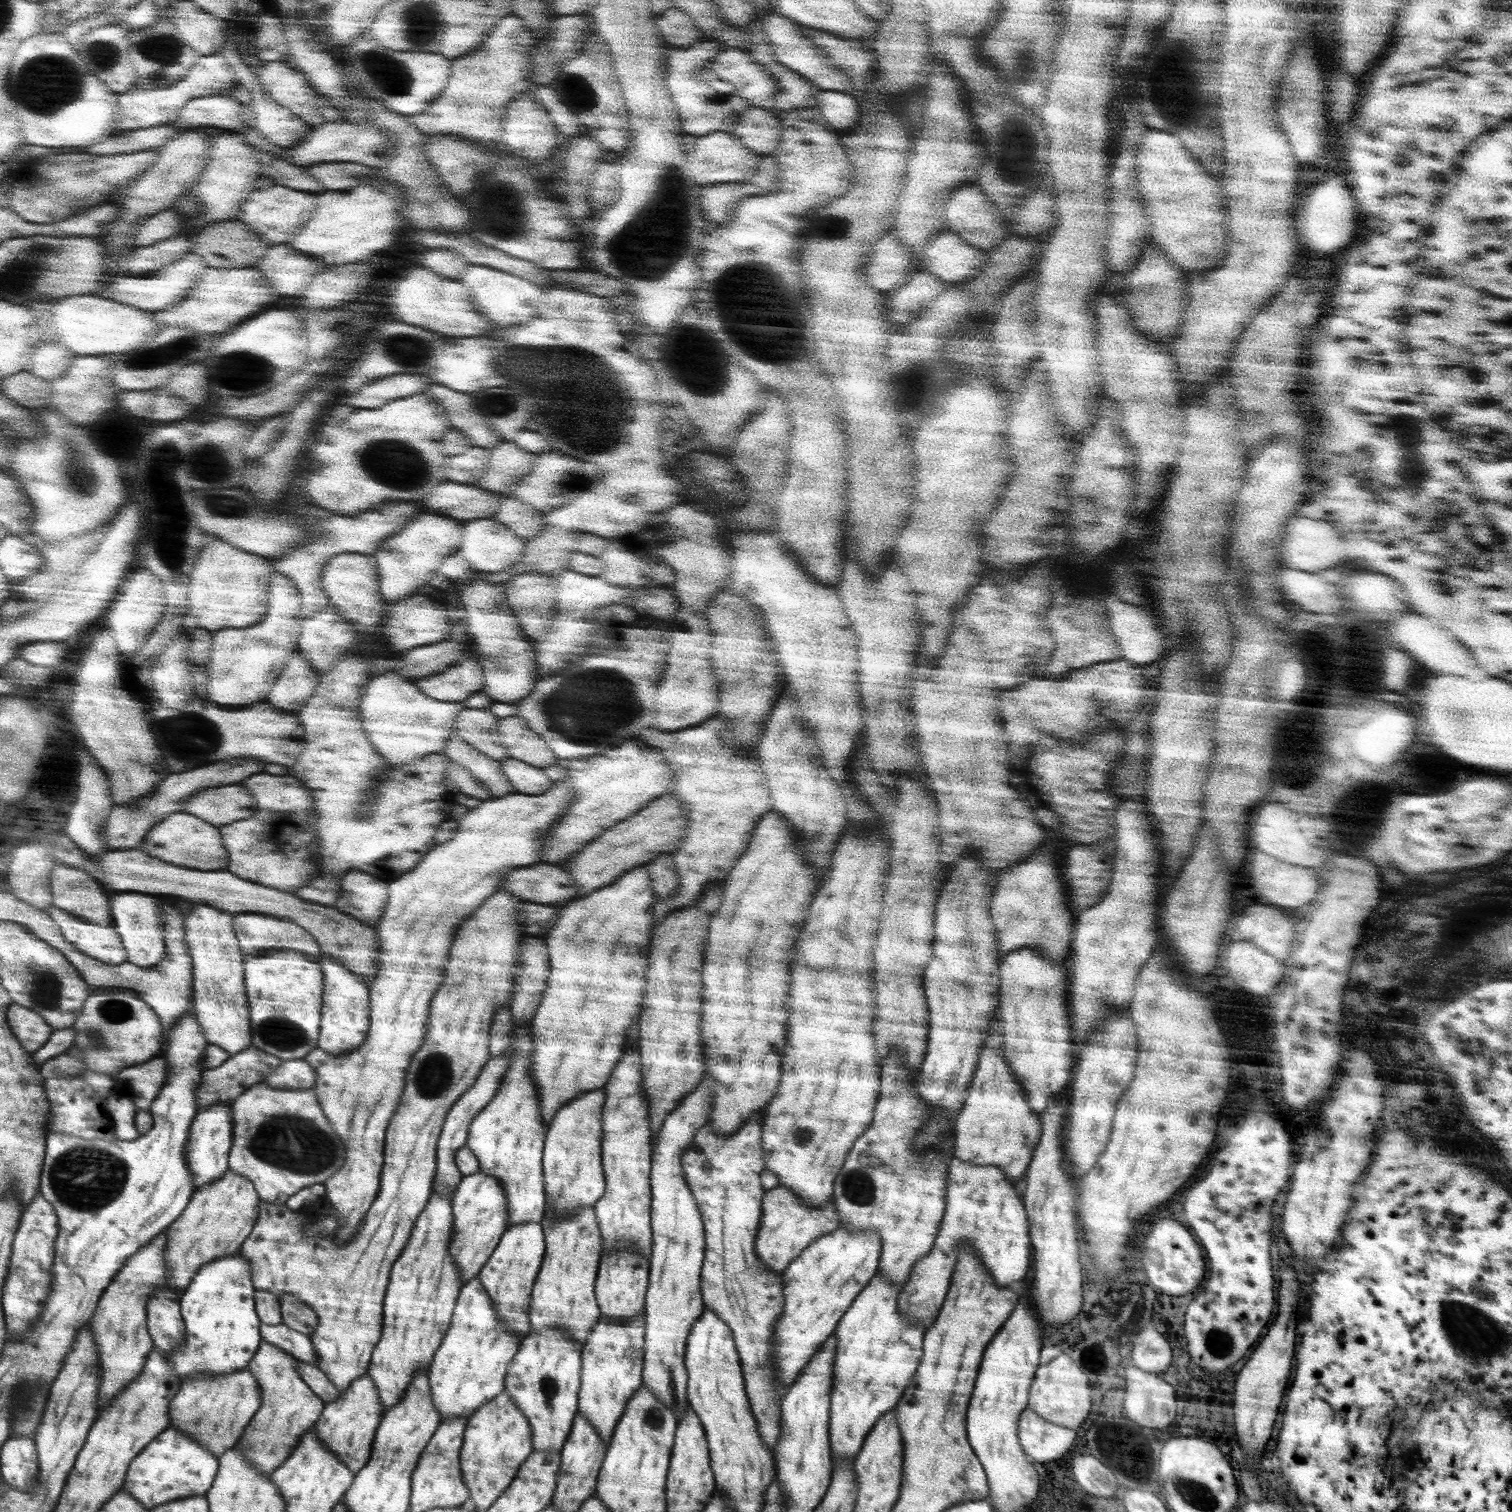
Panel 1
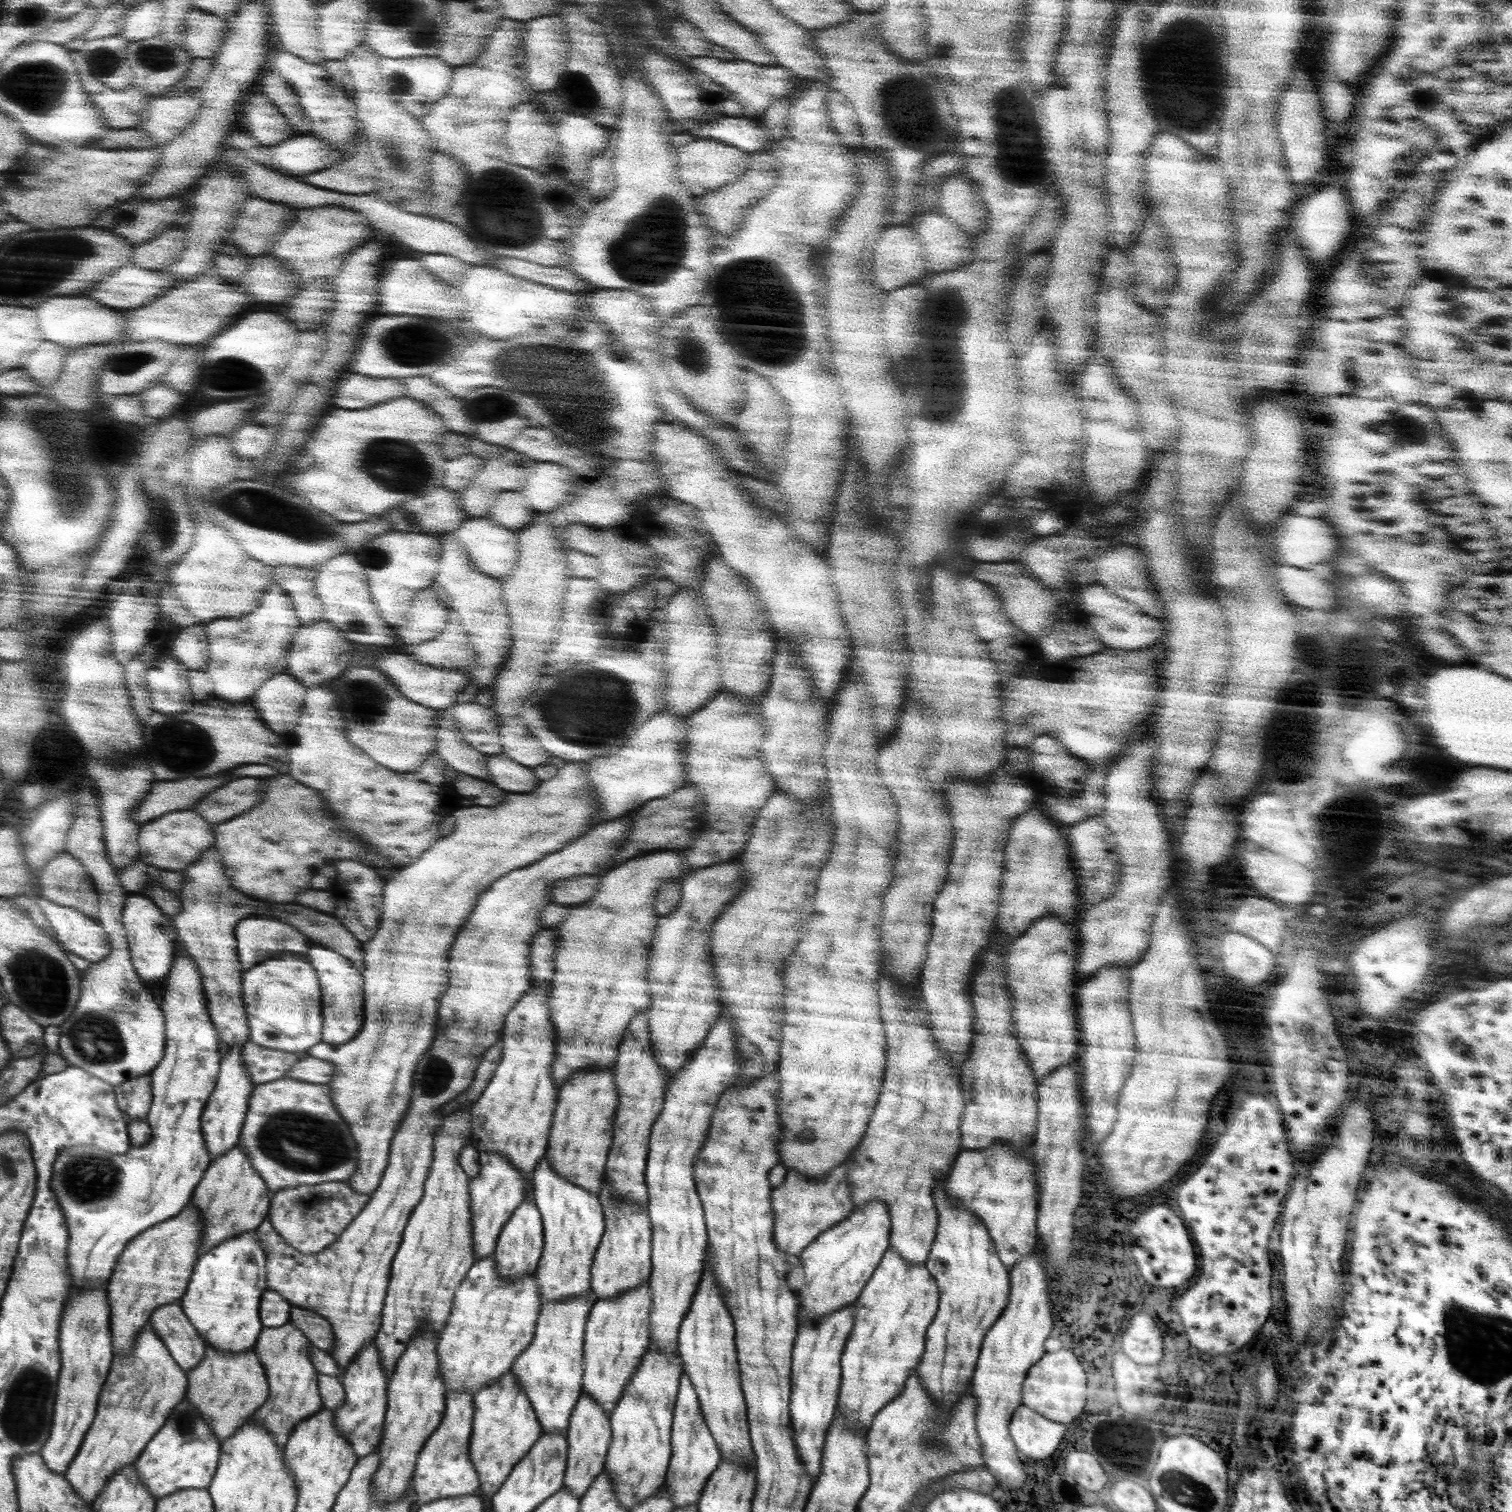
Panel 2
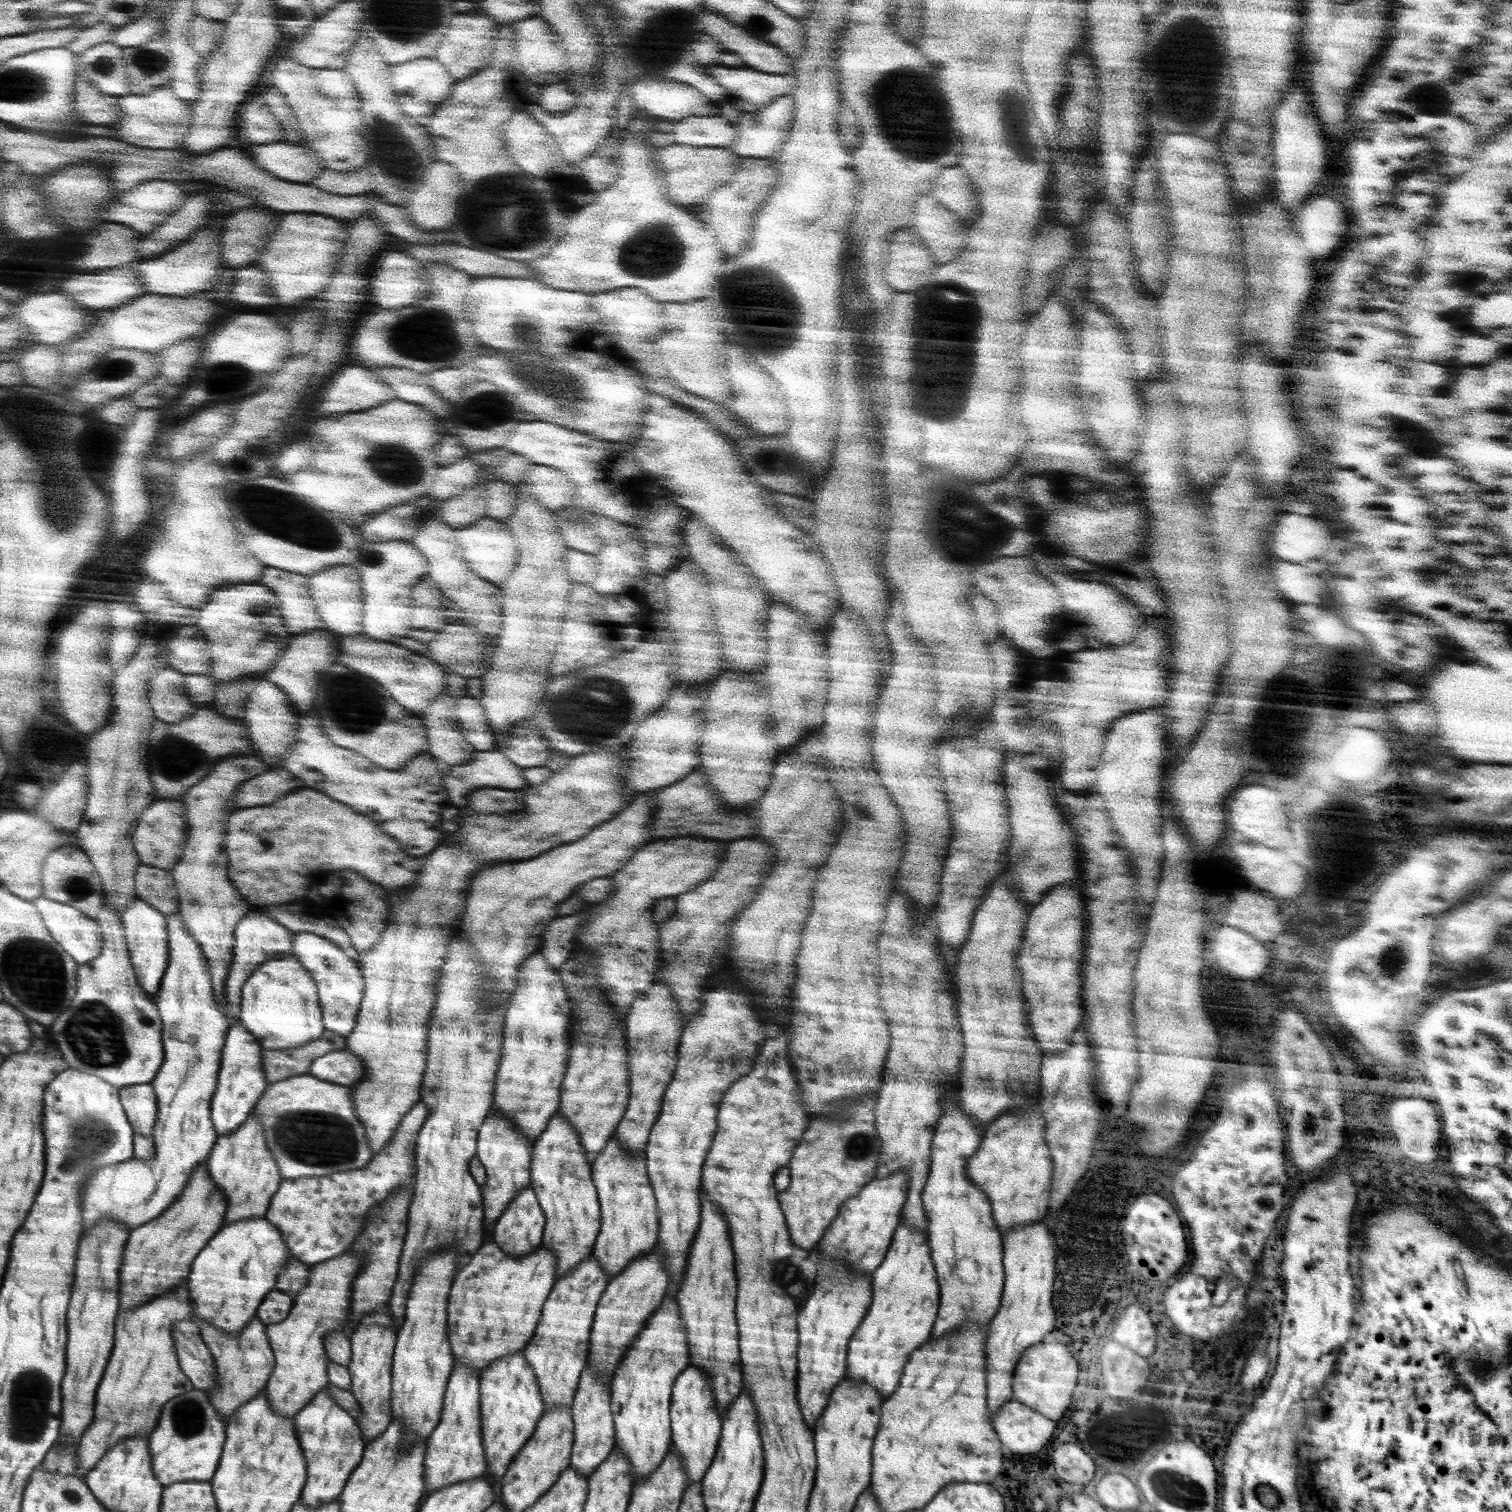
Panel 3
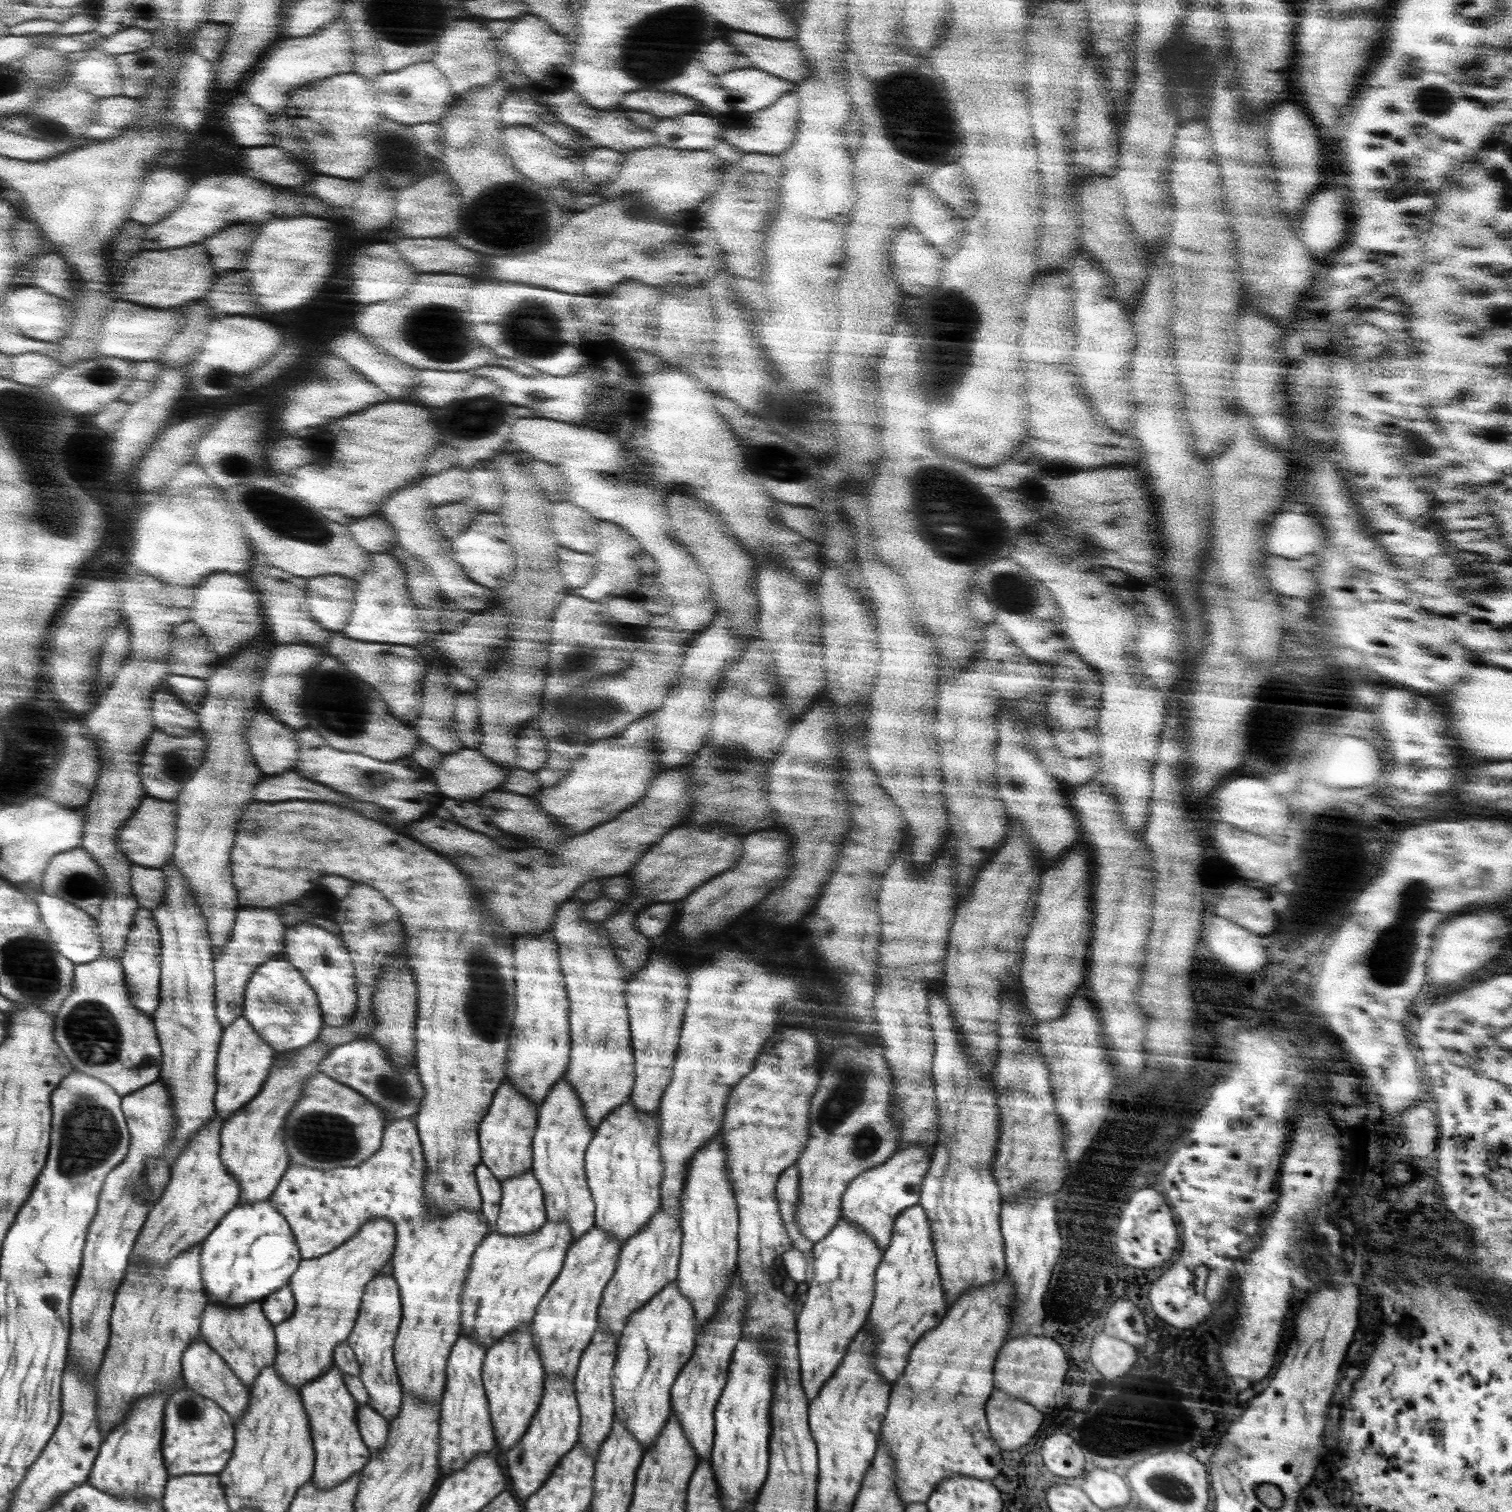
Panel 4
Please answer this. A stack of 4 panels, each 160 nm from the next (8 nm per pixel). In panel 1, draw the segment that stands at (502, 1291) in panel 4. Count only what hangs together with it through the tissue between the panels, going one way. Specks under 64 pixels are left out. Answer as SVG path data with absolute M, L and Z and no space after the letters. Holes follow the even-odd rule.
M475 1276L465 1283L458 1296L457 1305L453 1311L452 1324L442 1339L433 1356L433 1362L428 1368L429 1387L431 1399L440 1413L442 1422L453 1416L469 1418L478 1408L484 1406L490 1400L496 1398L505 1390L505 1380L508 1376L509 1364L513 1362L517 1352L521 1348L522 1336L518 1332L509 1332L508 1324L499 1320L499 1314L495 1311L492 1299L484 1291L480 1279Z

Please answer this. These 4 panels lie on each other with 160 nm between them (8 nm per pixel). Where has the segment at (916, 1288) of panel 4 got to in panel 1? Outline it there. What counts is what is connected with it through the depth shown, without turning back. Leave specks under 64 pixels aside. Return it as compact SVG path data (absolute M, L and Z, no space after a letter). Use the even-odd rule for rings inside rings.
M879 1271L873 1276L861 1295L854 1300L852 1306L845 1312L844 1318L837 1324L836 1352L834 1353L833 1381L829 1416L829 1445L832 1464L834 1460L855 1460L855 1456L864 1446L869 1432L874 1430L878 1419L896 1408L904 1396L910 1378L914 1376L922 1356L924 1356L925 1325L910 1326L904 1312L901 1312L899 1300L904 1282L893 1284L888 1276Z

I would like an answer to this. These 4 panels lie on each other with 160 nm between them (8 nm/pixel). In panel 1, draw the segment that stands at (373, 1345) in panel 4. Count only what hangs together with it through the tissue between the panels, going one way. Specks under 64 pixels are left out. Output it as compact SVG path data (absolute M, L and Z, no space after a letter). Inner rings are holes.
M364 1374L360 1379L352 1382L348 1391L326 1404L321 1418L315 1423L319 1438L326 1442L330 1451L344 1461L354 1473L366 1466L373 1452L373 1443L376 1440L377 1428L384 1418L384 1405L381 1404L380 1393L375 1381L369 1374Z

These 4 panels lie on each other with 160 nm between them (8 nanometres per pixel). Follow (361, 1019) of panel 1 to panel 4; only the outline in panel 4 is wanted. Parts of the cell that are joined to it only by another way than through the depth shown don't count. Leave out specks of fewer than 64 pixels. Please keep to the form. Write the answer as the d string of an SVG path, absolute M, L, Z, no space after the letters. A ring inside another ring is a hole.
M298 924L298 926L288 927L286 931L286 959L288 959L309 981L314 992L317 992L320 1008L322 1008L322 1018L327 1026L345 1027L350 1019L354 1018L354 1013L358 1012L358 993L357 993L357 968L354 968L353 958L350 957L349 948L346 948L346 941L342 940L342 935L330 932L328 929L314 924Z

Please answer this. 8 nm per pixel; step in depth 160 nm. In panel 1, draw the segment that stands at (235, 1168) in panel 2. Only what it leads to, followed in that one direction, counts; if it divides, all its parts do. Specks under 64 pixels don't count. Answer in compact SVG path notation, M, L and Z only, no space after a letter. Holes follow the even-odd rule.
M229 1170L222 1179L194 1191L192 1200L182 1211L181 1217L166 1229L166 1271L167 1275L170 1273L170 1289L183 1292L202 1266L221 1256L232 1256L239 1252L256 1227L260 1216L260 1202L261 1196L254 1182Z

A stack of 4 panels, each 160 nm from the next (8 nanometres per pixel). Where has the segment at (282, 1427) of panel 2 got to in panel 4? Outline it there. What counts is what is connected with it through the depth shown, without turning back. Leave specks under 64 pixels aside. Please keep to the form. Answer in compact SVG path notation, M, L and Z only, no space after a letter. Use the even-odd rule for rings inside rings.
M386 1219L370 1220L341 1247L317 1259L301 1260L288 1285L296 1298L294 1314L274 1325L277 1339L276 1369L282 1379L301 1390L305 1384L328 1372L334 1365L335 1348L344 1343L356 1326L365 1287L386 1267L396 1250L397 1226Z

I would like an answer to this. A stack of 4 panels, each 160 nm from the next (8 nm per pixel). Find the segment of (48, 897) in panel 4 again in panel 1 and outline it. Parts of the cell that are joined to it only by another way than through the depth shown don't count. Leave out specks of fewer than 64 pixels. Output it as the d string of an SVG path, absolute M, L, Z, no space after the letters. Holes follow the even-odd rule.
M56 905L51 908L49 913L61 926L61 930L65 933L65 937L70 942L73 942L78 950L110 965L130 964L127 946L124 944L121 933L117 931L114 925L108 927L103 923L95 923L84 917L78 917Z

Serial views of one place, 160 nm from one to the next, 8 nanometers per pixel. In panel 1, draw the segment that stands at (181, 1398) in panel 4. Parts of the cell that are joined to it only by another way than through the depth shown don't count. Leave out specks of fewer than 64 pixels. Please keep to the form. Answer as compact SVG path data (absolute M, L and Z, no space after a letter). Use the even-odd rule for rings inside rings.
M169 1426L158 1440L150 1448L145 1448L140 1456L137 1456L131 1464L129 1474L126 1477L124 1489L138 1496L146 1504L146 1508L156 1508L190 1496L202 1496L213 1486L213 1480L217 1478L218 1462L220 1458L213 1455L204 1444L182 1433L181 1429Z

